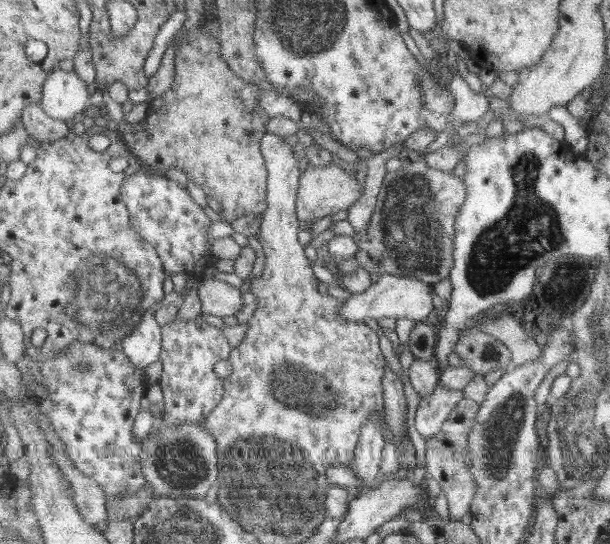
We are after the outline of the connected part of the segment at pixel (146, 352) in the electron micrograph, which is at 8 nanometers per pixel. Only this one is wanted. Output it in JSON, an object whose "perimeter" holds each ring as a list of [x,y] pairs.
{"perimeter":[[[157,303],[154,307],[150,307],[142,323],[139,323],[138,329],[122,341],[122,351],[142,370],[161,359],[163,331],[158,320],[154,318],[154,313],[159,307]]]}

